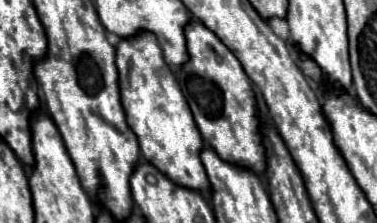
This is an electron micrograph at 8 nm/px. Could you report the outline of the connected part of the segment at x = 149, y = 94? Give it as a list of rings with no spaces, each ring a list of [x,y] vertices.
[[[143,32],[121,40],[117,46],[115,62],[119,70],[121,102],[127,114],[127,124],[139,140],[141,156],[145,162],[159,168],[175,184],[197,190],[201,194],[209,194],[211,184],[207,180],[207,172],[203,172],[203,162],[199,160],[199,152],[205,146],[203,138],[199,136],[199,128],[195,128],[187,100],[173,72],[165,64],[163,50],[159,48],[155,36]]]

